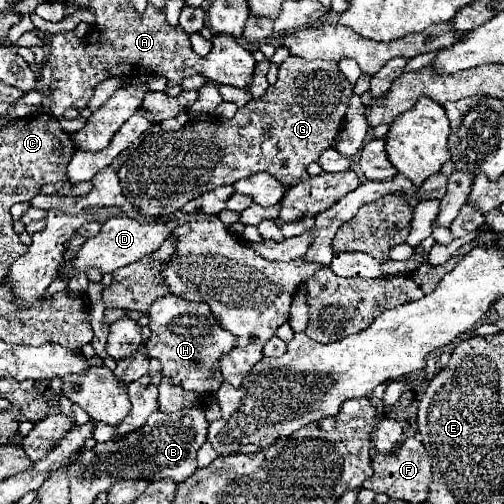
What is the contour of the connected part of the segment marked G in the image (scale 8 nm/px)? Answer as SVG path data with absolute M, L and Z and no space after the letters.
M290 55L278 67L278 81L266 95L250 101L228 121L190 121L182 131L154 131L120 167L122 193L142 215L170 215L190 199L220 185L266 171L282 185L294 185L306 167L334 145L340 123L348 111L352 85L336 61L302 59Z

